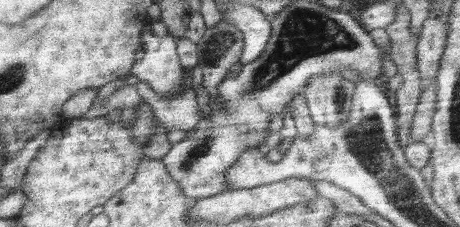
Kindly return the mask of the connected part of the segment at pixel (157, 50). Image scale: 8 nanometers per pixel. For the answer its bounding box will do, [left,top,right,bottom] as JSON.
[132,24,186,96]

